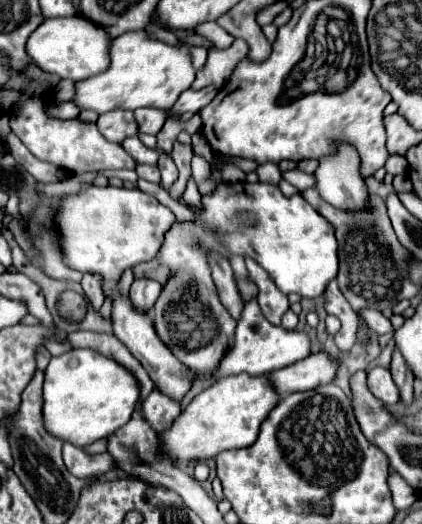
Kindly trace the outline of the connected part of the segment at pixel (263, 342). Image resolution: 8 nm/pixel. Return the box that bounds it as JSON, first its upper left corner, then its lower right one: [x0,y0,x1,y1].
[204,297,310,381]

